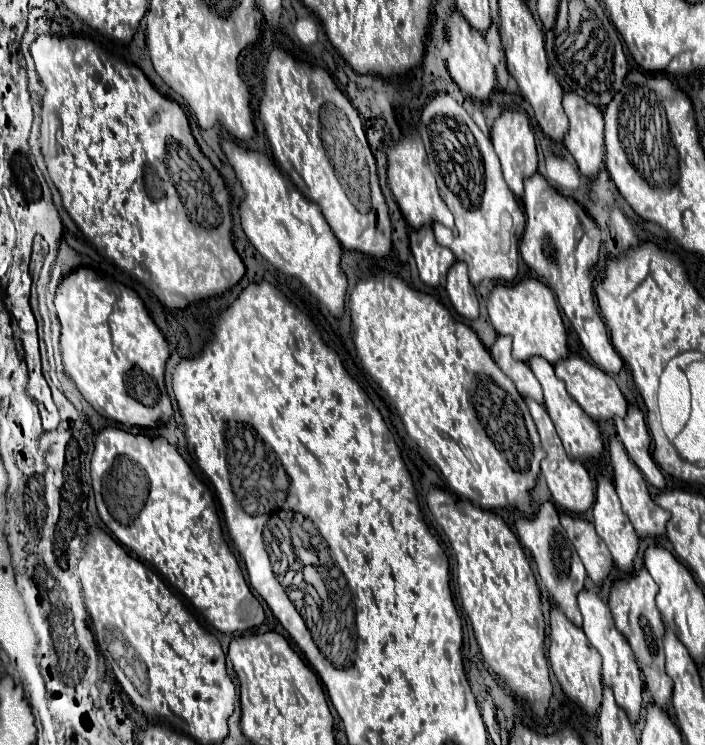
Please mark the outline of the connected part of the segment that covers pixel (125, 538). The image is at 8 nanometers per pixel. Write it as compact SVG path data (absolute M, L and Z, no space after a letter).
M105 428L95 438L91 480L99 516L115 534L115 538L139 558L153 564L161 572L161 576L207 618L209 624L213 624L219 632L225 634L243 632L263 624L263 606L251 594L239 568L239 562L235 560L223 538L213 492L195 476L195 472L181 458L175 446L171 446L161 436L133 436L121 428Z

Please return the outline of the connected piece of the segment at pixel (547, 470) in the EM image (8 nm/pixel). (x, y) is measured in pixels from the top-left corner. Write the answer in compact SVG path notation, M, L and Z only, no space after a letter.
M525 398L525 402L527 402L527 408L529 408L529 412L531 412L533 420L535 420L537 432L539 432L539 436L541 436L541 444L543 444L543 448L545 448L545 452L547 452L547 458L541 462L541 472L543 472L543 476L547 478L549 490L551 490L551 494L553 494L553 500L555 500L561 508L565 508L565 510L569 510L569 512L575 512L575 514L587 512L587 510L593 506L593 488L595 488L593 482L591 482L589 472L585 470L585 466L583 466L581 460L573 460L573 458L567 456L567 452L565 452L565 448L563 448L563 444L561 444L561 438L557 436L555 426L553 426L553 422L551 422L547 410L545 410L541 404L537 404L535 400Z

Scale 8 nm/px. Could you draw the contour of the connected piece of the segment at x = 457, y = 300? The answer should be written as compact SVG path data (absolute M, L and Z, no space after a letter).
M455 262L449 268L447 274L447 294L451 304L455 306L455 310L467 318L467 320L475 320L479 316L479 302L477 302L477 294L473 284L469 282L469 274L467 274L467 264L465 262Z

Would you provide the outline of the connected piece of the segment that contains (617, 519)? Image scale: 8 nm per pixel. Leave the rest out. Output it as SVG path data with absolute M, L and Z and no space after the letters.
M597 476L593 524L601 540L607 544L615 566L621 570L631 570L639 548L639 536L629 518L621 512L619 496L607 476Z

